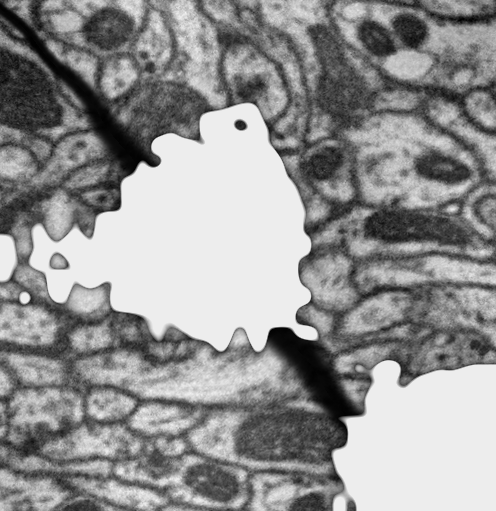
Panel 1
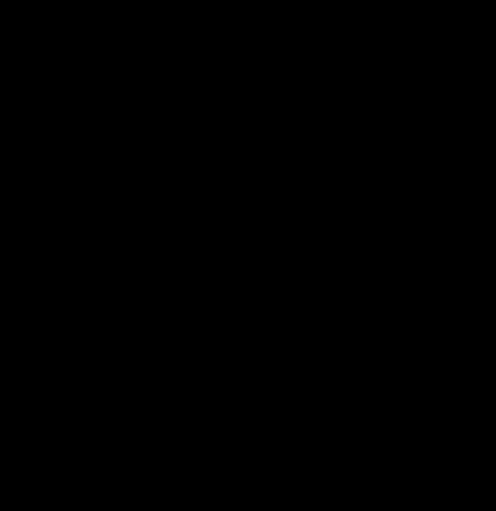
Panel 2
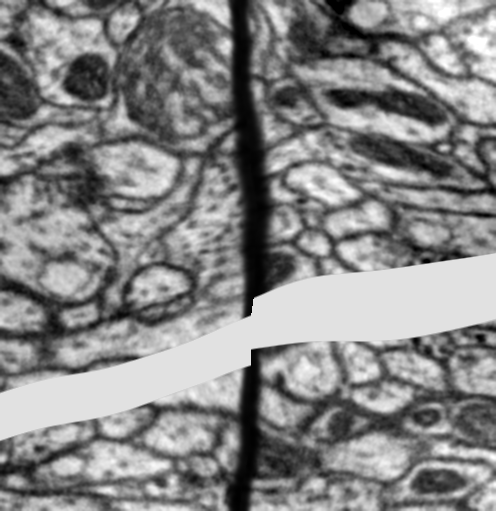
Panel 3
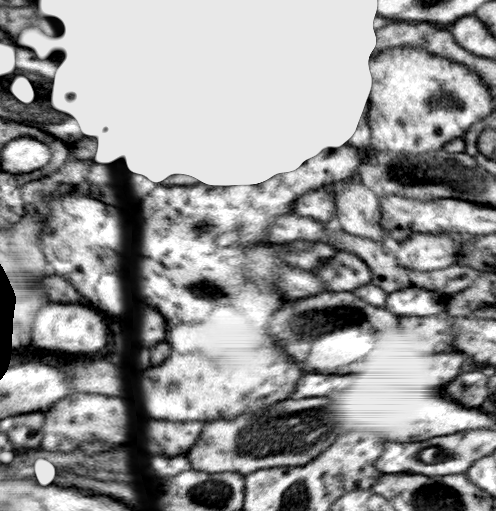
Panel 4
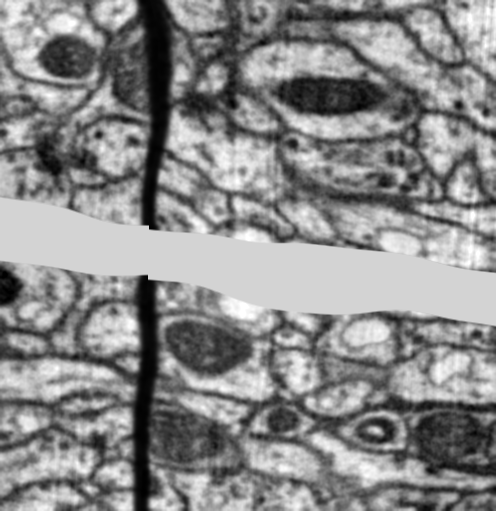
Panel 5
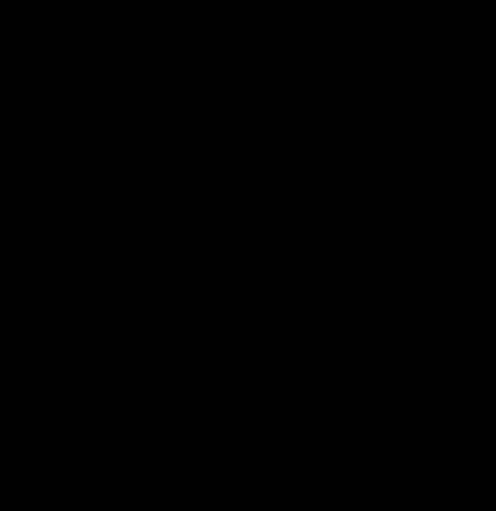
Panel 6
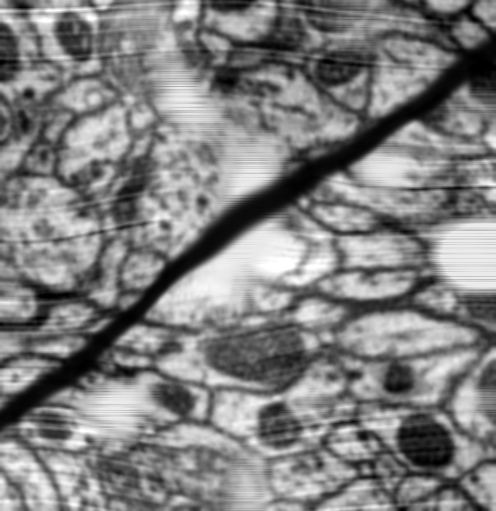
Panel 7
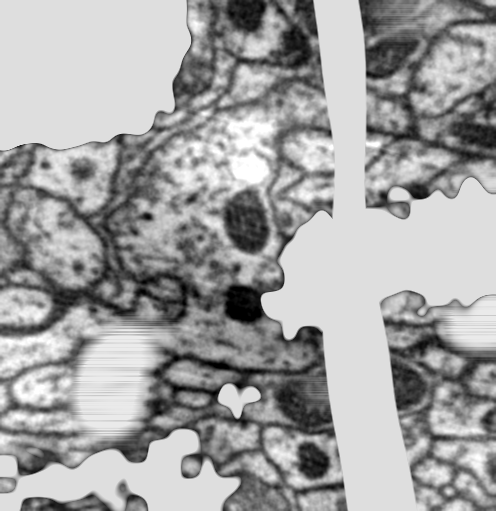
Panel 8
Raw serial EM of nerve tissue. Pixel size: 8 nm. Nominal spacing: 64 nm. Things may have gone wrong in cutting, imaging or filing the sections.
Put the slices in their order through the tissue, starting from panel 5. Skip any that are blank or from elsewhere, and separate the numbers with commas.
5, 3, 1, 4, 7, 8

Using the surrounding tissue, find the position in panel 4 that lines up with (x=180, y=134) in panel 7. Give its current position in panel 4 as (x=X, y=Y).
(x=174, y=206)

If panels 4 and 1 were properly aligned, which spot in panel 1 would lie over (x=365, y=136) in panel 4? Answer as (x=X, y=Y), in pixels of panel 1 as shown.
(x=356, y=192)

